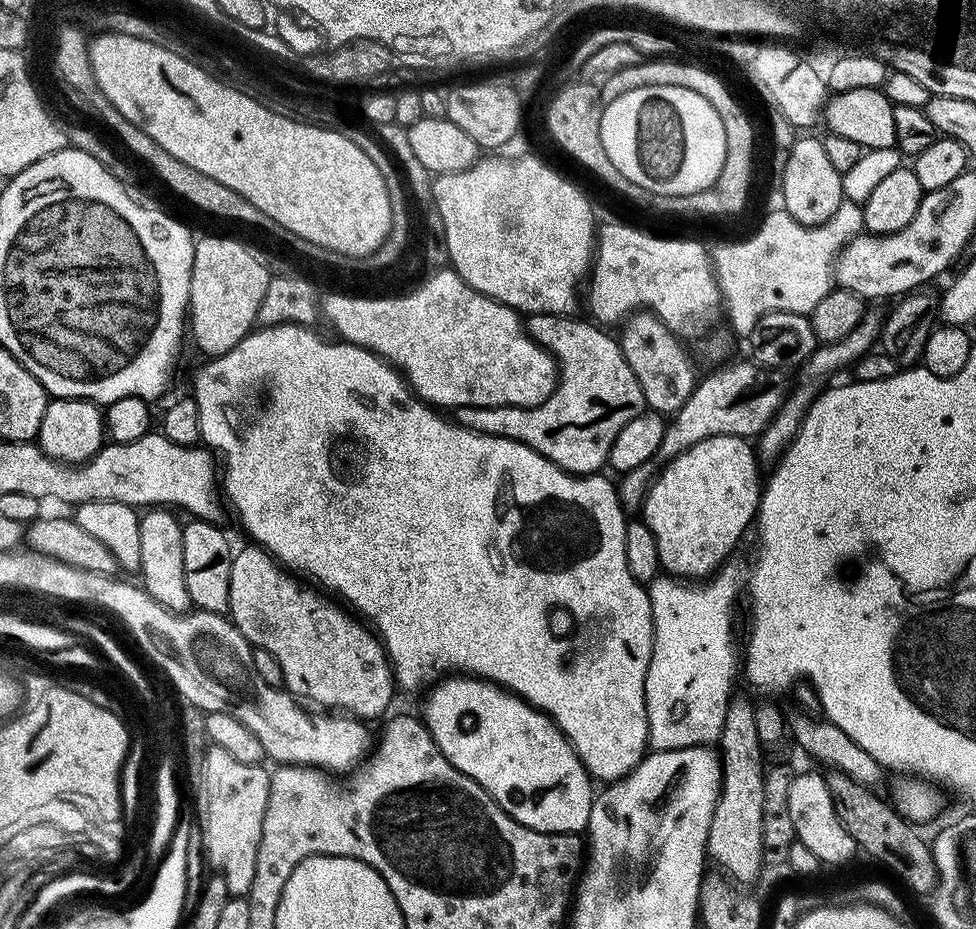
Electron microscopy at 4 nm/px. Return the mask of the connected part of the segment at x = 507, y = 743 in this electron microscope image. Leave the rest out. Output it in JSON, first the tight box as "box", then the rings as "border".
{"box":[422,674,594,834],"border":[[[467,674],[449,675],[432,690],[422,713],[432,741],[463,776],[485,788],[503,812],[539,832],[580,834],[587,829],[594,781],[551,716],[499,684]]]}

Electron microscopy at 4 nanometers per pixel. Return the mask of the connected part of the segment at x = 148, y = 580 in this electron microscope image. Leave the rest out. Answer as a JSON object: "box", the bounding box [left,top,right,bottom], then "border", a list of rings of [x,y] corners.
{"box":[138,510,192,614],"border":[[[148,510],[140,516],[138,543],[142,546],[142,562],[139,575],[144,576],[142,588],[154,602],[176,614],[187,613],[192,599],[186,594],[186,574],[182,570],[182,524],[171,514],[168,510]]]}

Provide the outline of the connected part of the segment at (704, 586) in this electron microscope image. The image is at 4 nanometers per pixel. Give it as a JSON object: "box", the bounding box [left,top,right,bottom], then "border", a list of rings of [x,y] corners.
{"box":[644,567,740,752],"border":[[[721,567],[707,582],[681,582],[671,575],[661,574],[647,585],[650,606],[652,607],[652,657],[646,674],[644,697],[648,711],[648,742],[655,751],[669,752],[679,748],[712,746],[719,741],[723,723],[726,722],[728,702],[734,695],[732,679],[736,676],[736,644],[732,641],[732,611],[736,608],[736,595],[740,592],[740,576],[734,569],[728,567]]]}

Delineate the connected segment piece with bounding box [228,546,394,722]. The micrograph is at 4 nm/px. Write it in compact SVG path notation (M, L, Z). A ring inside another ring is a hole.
M251 547L244 548L241 552L239 549L232 558L228 603L232 623L236 624L249 644L274 656L284 675L283 687L293 697L301 701L313 700L324 707L321 709L339 710L349 717L359 718L365 722L372 722L375 716L382 715L392 704L392 688L394 689L392 665L388 662L388 655L384 653L384 645L339 603L336 605L323 600L315 587L289 574L263 548Z

